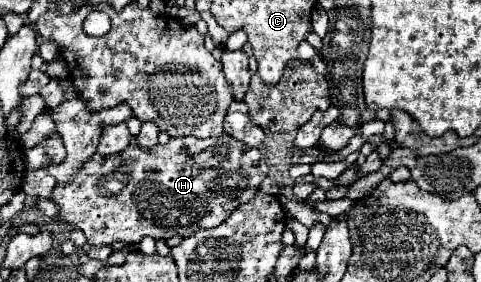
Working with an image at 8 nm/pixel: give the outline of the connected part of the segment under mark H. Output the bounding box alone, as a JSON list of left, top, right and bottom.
[51,134,267,244]

